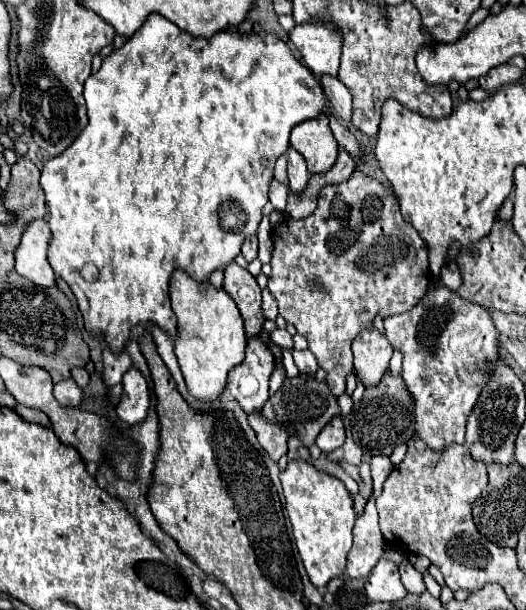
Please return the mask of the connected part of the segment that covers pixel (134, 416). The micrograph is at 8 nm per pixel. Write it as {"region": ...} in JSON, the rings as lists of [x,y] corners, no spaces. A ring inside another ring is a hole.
{"region":[[[131,367],[123,377],[123,397],[117,405],[117,415],[121,421],[129,425],[139,425],[147,417],[151,405],[149,385],[143,373],[135,367]]]}

